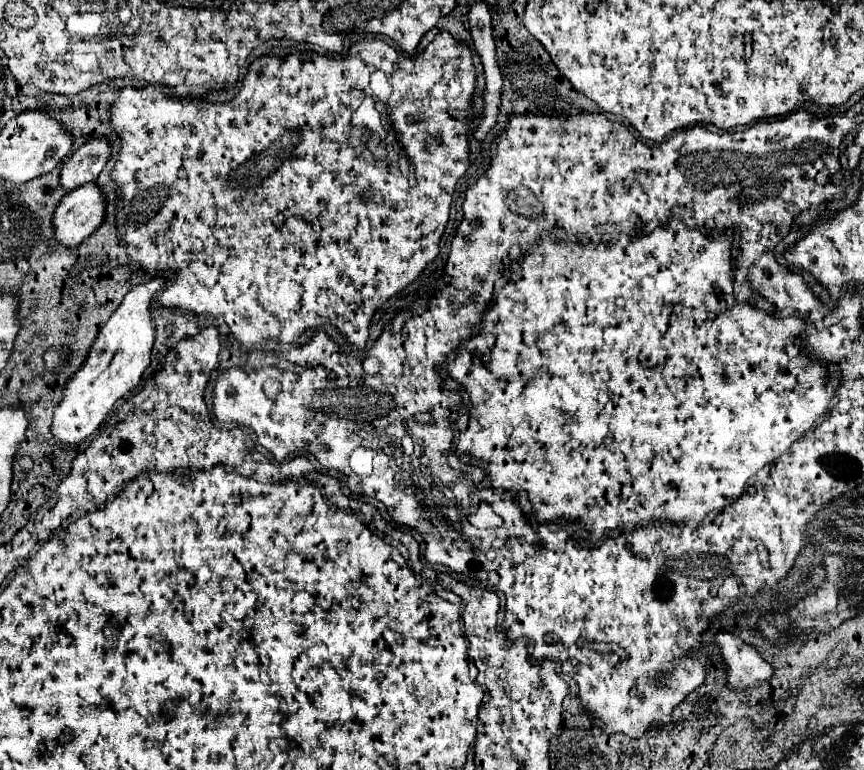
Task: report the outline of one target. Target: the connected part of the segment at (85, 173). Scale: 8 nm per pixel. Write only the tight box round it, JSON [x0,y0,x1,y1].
[60,139,112,189]

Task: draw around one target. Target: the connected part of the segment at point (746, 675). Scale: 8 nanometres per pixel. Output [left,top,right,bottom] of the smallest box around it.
[716,631,774,687]

